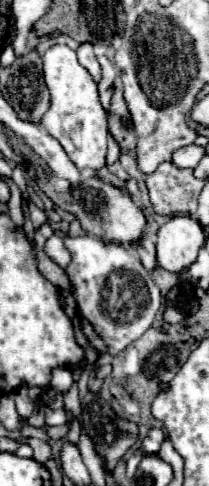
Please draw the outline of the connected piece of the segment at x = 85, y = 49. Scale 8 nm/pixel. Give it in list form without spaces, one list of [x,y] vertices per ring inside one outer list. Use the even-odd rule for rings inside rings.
[[[90,42],[80,44],[80,48],[76,50],[76,54],[78,54],[80,64],[82,64],[84,68],[88,68],[88,72],[92,72],[92,76],[94,76],[96,82],[100,82],[100,64],[98,64],[98,60],[96,60],[96,56],[94,56],[92,44],[90,44]]]

